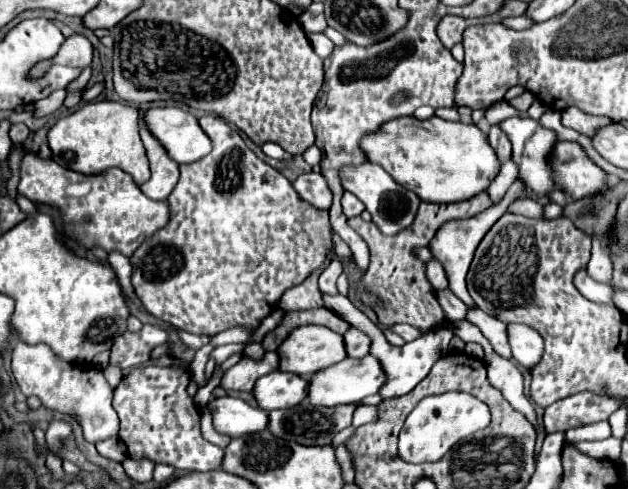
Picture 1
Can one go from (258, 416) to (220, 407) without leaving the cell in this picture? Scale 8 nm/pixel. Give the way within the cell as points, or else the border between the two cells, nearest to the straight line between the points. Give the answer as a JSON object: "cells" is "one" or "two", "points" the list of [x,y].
{"cells":"one","points":[[242,420]]}

